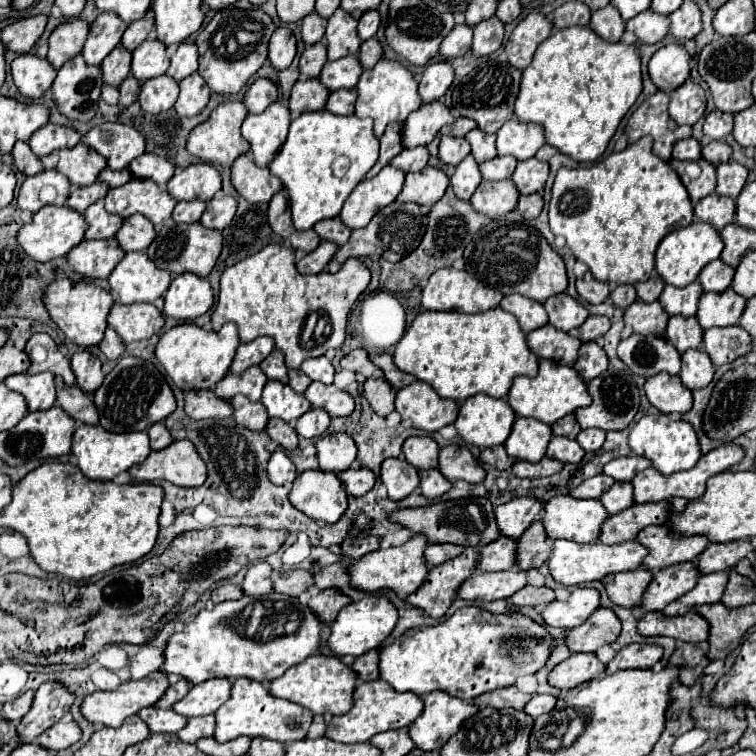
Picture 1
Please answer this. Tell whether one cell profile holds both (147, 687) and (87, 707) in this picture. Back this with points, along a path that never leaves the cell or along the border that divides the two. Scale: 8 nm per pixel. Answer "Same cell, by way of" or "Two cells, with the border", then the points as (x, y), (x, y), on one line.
Same cell, by way of (127, 696)

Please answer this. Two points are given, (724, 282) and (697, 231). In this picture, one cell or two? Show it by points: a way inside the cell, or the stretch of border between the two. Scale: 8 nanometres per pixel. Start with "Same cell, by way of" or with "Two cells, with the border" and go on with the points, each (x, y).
Two cells, with the border (697, 281), (698, 276), (701, 274), (701, 271), (705, 269), (705, 267), (709, 265), (710, 262), (717, 261), (717, 259), (719, 259)

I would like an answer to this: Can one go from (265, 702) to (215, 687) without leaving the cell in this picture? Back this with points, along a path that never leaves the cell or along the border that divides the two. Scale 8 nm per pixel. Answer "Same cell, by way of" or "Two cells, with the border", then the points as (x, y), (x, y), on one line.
Two cells, with the border (215, 714), (216, 710), (218, 710), (218, 708), (220, 708), (220, 706), (222, 706), (222, 704), (226, 702), (228, 698), (230, 698), (233, 681)

